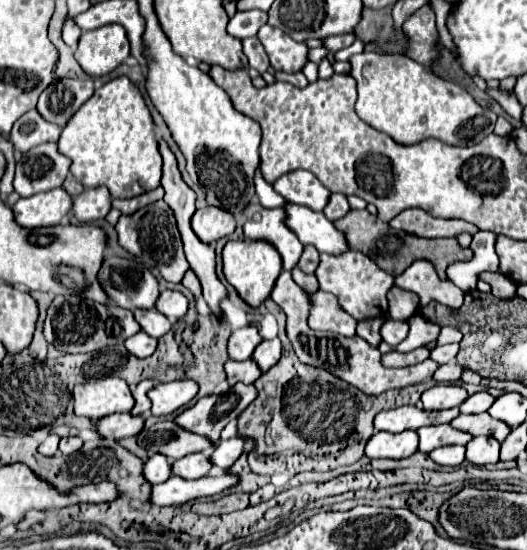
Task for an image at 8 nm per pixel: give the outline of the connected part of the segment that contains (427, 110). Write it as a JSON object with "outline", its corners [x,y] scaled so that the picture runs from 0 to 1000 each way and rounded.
{"outline":[[[687,95],[664,105],[664,138],[679,149],[676,207],[759,262],[831,251],[858,265],[899,265],[937,240],[941,207],[915,196],[880,160],[850,149],[774,102]]]}

